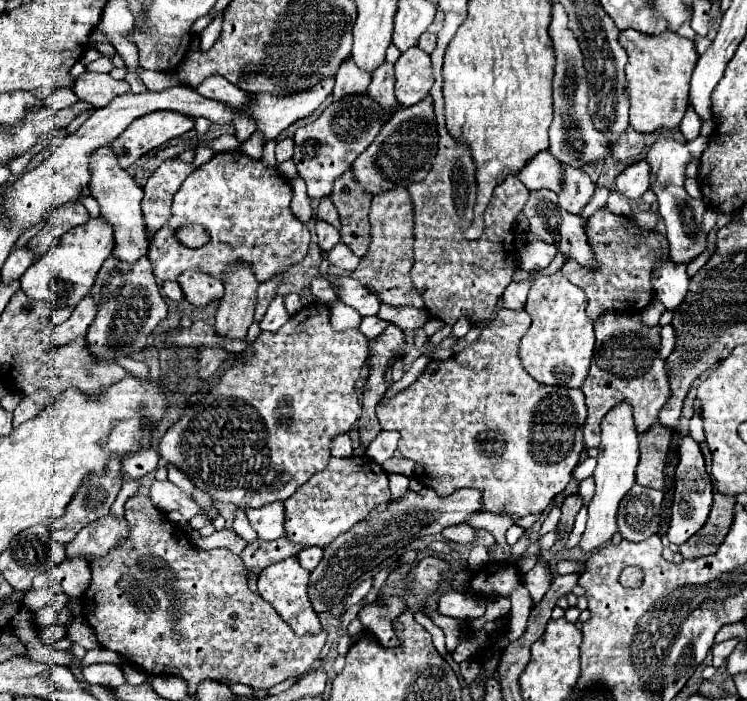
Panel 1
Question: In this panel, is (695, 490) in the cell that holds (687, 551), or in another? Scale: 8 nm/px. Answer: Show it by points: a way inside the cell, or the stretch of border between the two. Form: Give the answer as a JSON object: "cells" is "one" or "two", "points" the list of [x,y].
{"cells":"two","points":[[679,545],[687,542],[707,521],[715,490]]}

